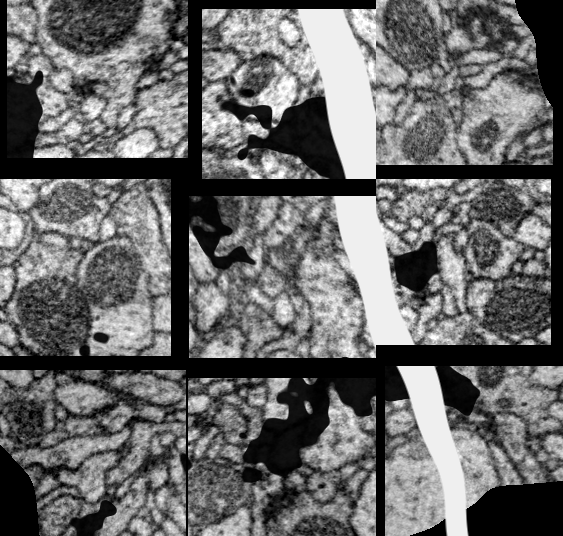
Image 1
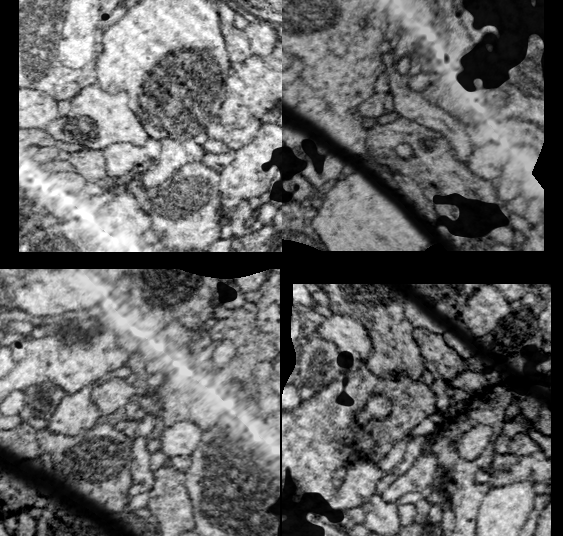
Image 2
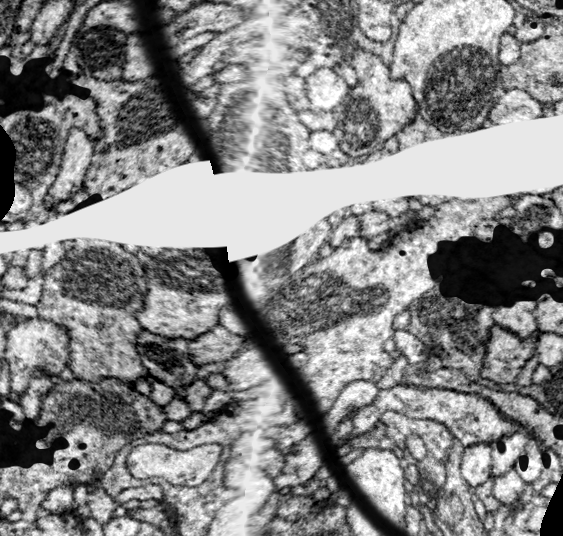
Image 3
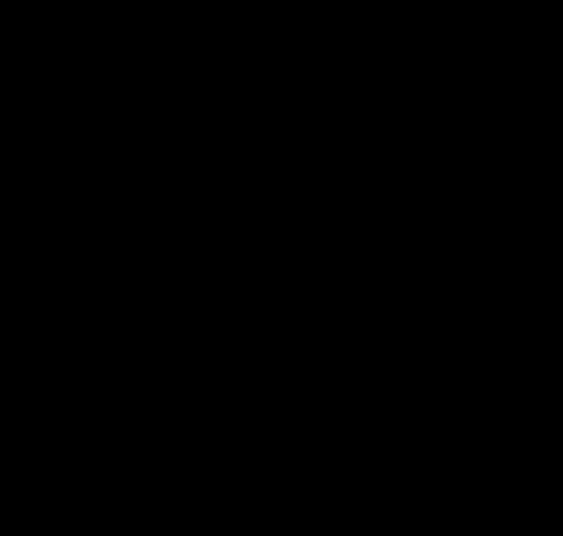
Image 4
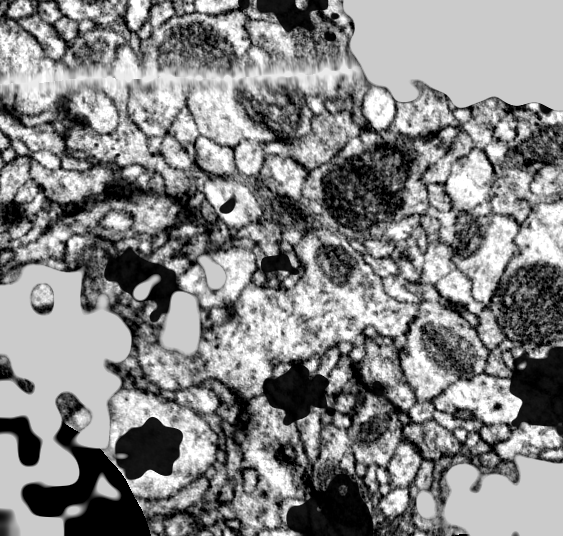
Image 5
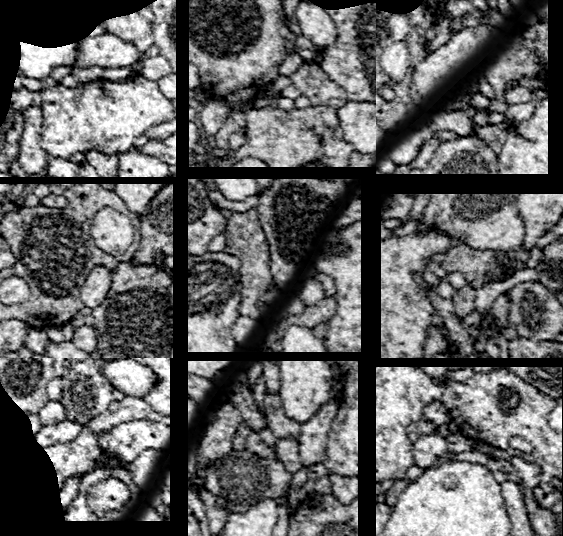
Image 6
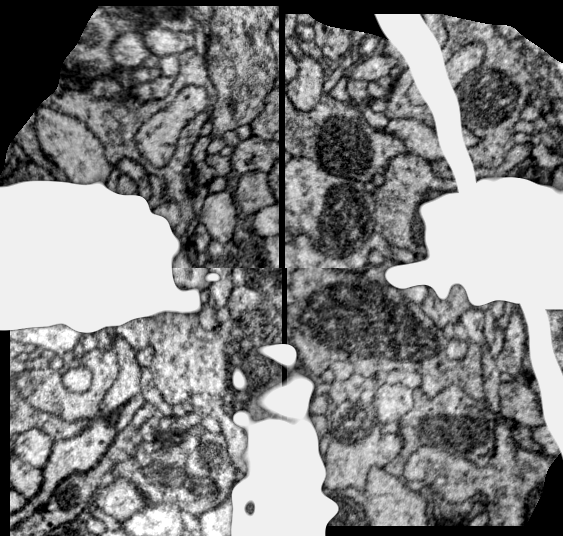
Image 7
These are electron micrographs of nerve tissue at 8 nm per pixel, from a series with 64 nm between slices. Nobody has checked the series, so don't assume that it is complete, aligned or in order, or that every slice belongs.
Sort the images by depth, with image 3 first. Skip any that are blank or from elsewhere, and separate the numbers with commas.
3, 7, 2, 5, 6, 1

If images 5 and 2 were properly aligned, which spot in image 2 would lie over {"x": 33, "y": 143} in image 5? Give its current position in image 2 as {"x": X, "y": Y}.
{"x": 362, "y": 491}

